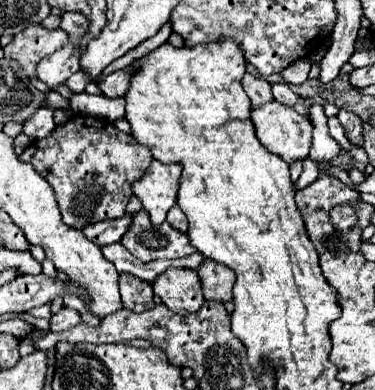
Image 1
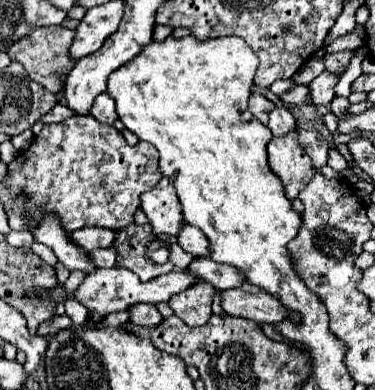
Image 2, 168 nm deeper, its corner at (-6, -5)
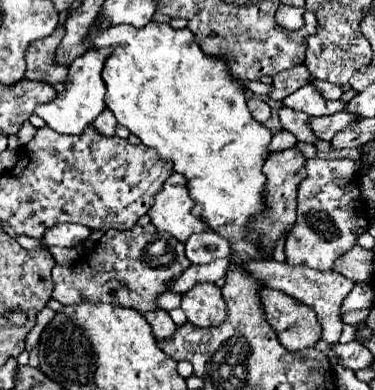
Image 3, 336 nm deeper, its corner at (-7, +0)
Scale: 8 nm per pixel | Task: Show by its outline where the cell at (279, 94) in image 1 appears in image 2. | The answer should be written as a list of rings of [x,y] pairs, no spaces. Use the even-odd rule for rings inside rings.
[[[280,106],[280,108],[272,110],[270,112],[268,128],[272,130],[272,134],[286,134],[286,132],[294,130],[296,128],[296,122],[294,122],[292,112],[286,106]]]

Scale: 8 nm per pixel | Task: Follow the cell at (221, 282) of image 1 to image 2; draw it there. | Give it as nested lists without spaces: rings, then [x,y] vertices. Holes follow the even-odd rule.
[[[244,282],[234,290],[222,290],[220,298],[222,298],[222,310],[232,316],[242,316],[266,324],[280,322],[288,316],[288,312],[282,308],[276,296],[264,292],[262,288],[250,282]]]

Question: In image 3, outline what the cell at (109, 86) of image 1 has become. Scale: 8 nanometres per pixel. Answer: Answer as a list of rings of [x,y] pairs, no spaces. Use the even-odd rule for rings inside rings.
[[[105,109],[97,119],[95,119],[95,123],[93,123],[93,127],[95,127],[95,131],[99,133],[99,135],[105,135],[105,137],[113,137],[115,135],[115,127],[117,127],[117,121],[115,121],[115,117],[113,117],[113,113],[109,111],[109,109]]]

